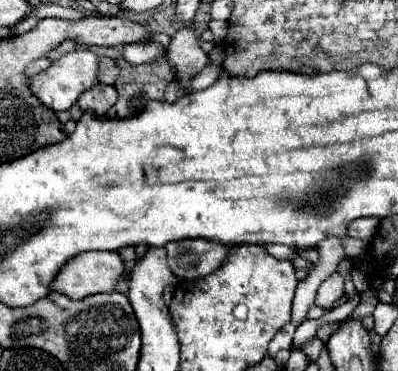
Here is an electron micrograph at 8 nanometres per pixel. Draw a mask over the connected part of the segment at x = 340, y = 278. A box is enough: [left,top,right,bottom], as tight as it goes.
[316,271,344,309]

